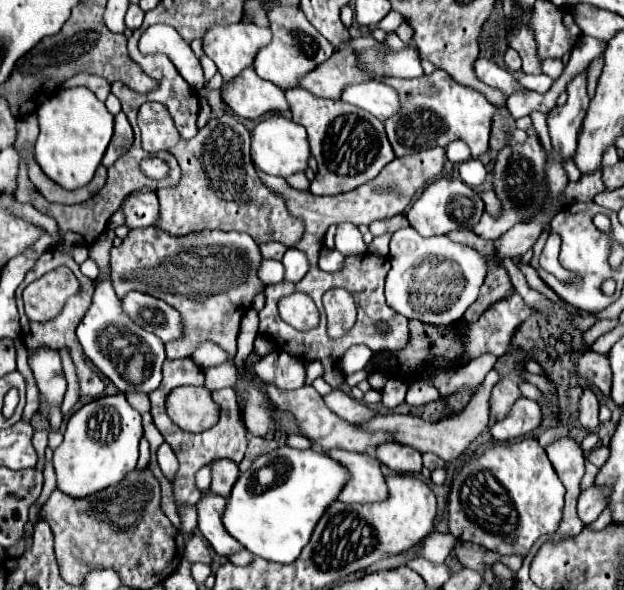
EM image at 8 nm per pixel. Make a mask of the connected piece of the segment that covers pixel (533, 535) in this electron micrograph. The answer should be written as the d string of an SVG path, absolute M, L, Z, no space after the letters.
M520 439L518 443L496 445L482 457L468 459L454 475L448 495L448 527L456 539L478 543L500 555L526 557L530 547L542 537L556 533L564 507L564 485L558 479L546 451L536 439Z

